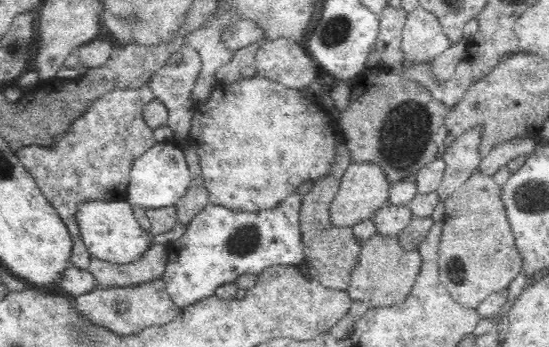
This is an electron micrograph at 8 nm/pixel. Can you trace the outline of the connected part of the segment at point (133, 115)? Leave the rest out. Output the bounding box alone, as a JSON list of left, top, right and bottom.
[16,84,157,269]

